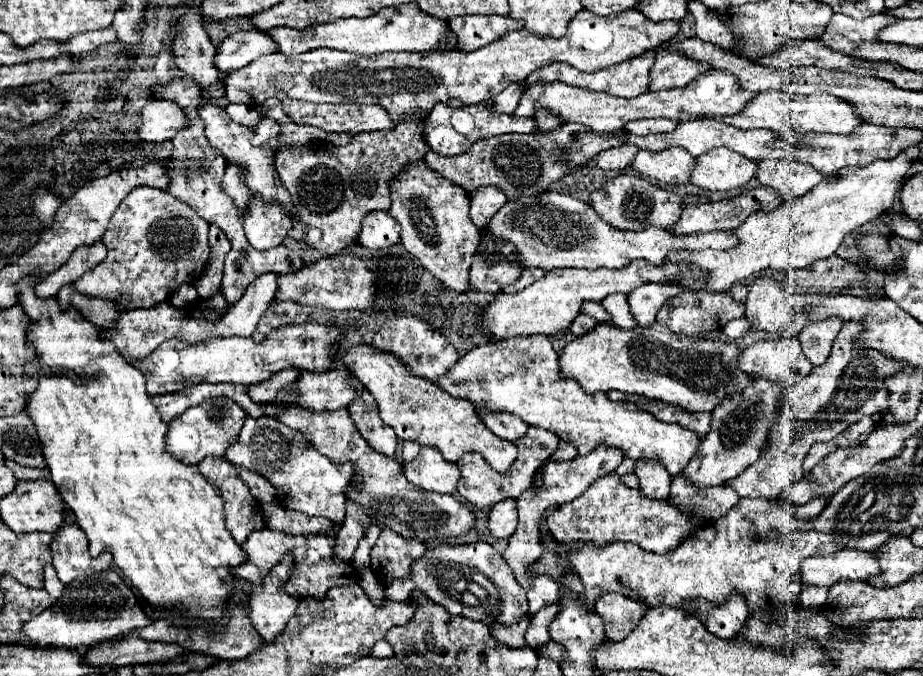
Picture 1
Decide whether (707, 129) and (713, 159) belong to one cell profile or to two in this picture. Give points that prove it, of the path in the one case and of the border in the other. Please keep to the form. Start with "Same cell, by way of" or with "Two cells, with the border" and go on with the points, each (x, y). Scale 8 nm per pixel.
Two cells, with the border (695, 157), (701, 156), (709, 149), (723, 146), (724, 148), (739, 152), (750, 160), (757, 161)

